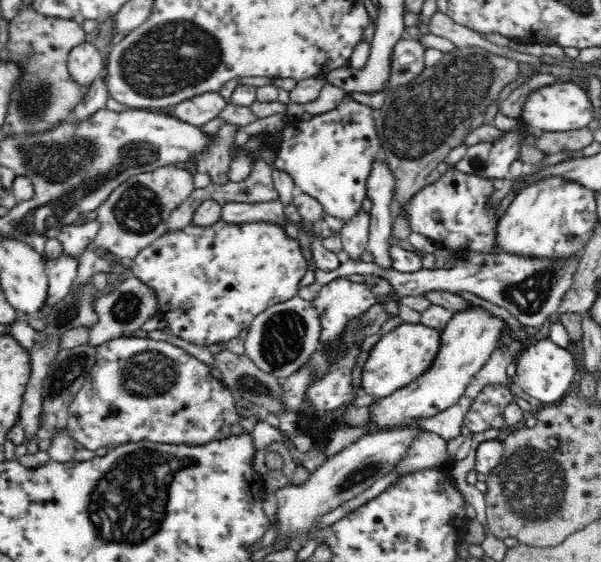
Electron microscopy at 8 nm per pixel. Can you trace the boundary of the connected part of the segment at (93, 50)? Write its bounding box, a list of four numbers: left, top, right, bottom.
[67,42,105,87]

